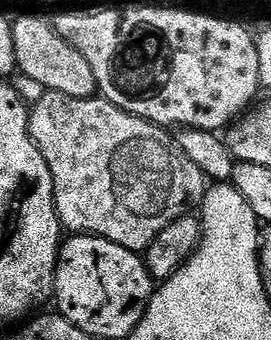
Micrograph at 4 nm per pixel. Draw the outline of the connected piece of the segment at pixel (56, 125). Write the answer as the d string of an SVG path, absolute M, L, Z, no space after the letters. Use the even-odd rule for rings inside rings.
M48 91L42 101L31 104L28 128L50 165L56 216L65 232L123 243L126 249L140 253L166 229L164 219L178 221L204 198L206 176L182 153L171 134L164 138L160 151L124 151L124 155L104 151L104 147L120 147L120 143L144 147L148 123L119 111L103 97L79 99ZM112 191L124 191L124 195L112 195ZM144 191L160 191L160 195L144 195Z

